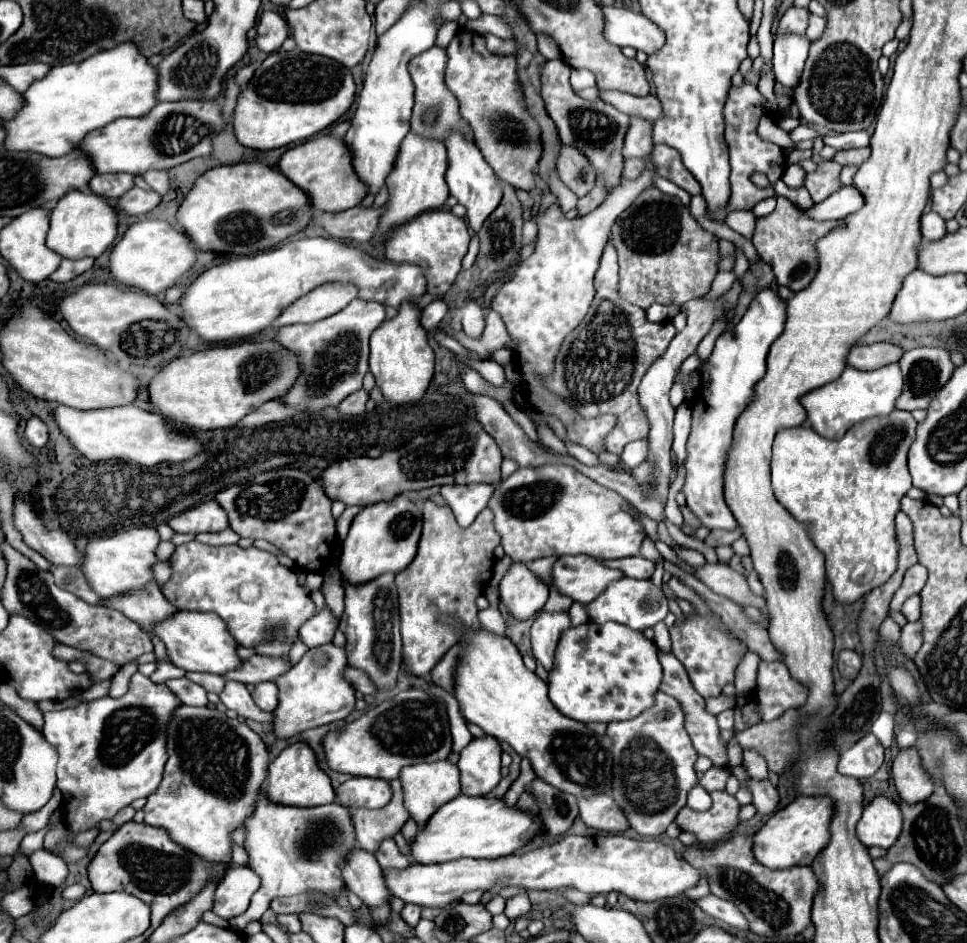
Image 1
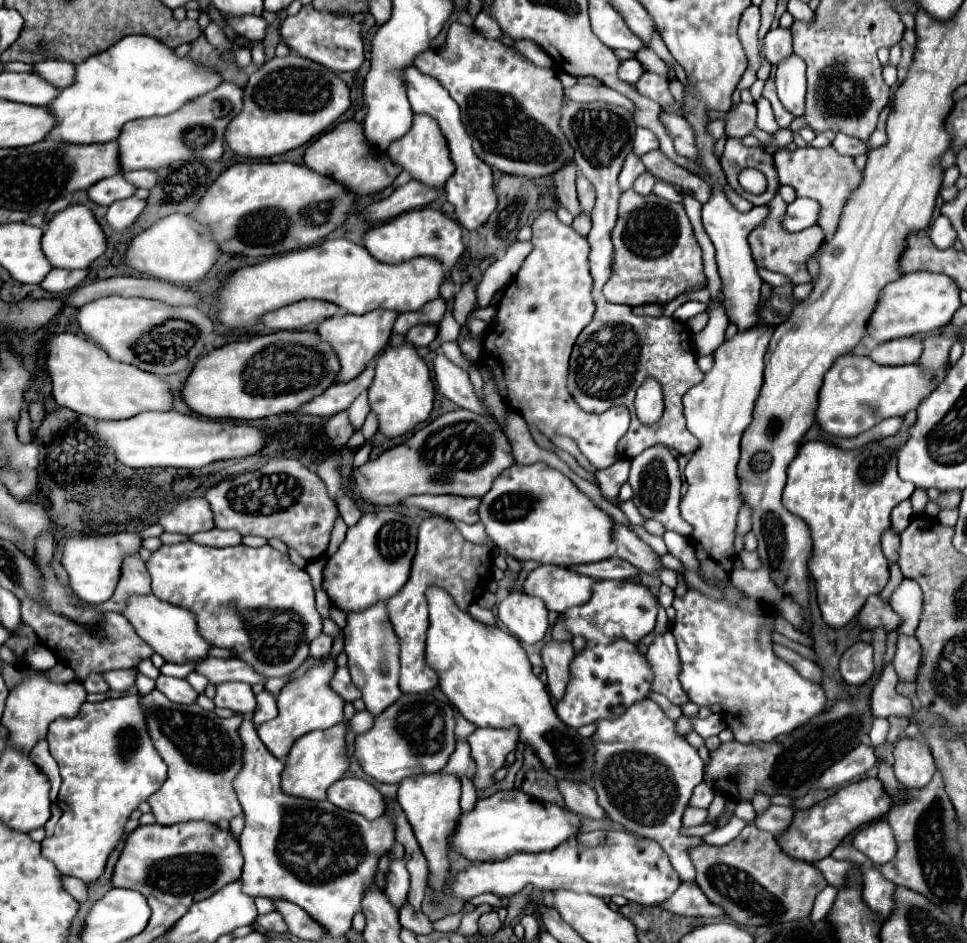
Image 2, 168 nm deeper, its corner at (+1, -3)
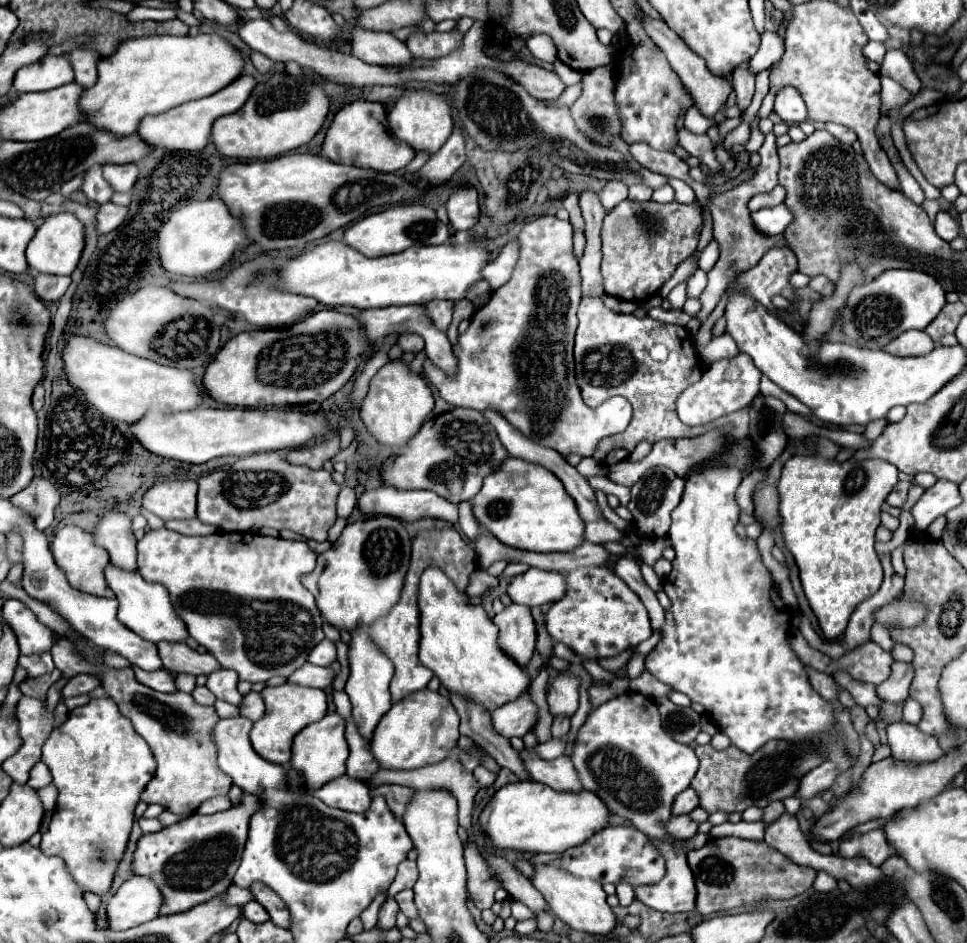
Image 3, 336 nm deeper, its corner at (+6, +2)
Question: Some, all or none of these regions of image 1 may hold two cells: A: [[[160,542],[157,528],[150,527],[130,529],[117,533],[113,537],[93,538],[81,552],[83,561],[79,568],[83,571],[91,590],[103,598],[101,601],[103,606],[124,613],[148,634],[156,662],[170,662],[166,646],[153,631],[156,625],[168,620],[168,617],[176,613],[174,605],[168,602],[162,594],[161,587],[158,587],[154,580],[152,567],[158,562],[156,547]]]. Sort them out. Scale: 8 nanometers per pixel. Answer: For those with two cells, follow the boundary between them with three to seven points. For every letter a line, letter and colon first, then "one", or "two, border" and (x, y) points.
A: two, border (153, 580), (137, 590), (103, 598)

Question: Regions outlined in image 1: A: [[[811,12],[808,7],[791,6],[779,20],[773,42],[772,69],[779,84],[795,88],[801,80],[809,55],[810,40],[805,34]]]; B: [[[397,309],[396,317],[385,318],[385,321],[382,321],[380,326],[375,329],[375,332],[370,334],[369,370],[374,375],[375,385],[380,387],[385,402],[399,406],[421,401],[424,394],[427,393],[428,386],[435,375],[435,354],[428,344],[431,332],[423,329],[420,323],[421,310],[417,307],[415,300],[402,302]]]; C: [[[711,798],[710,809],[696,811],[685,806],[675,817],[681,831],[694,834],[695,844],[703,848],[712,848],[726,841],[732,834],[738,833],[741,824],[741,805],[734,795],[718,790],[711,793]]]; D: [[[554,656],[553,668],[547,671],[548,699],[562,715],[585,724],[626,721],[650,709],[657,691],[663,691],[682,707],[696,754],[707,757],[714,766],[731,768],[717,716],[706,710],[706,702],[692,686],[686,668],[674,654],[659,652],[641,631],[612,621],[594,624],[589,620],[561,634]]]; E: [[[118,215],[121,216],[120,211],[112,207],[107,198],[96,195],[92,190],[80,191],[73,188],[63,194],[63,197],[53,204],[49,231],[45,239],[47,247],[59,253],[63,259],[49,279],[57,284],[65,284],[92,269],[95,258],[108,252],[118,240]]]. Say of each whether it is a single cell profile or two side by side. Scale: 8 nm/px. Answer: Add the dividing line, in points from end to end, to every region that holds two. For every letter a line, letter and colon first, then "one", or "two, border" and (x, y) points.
A: two, border (777, 34), (784, 32), (804, 34)
B: one
C: one
D: two, border (659, 652), (658, 660), (662, 669), (659, 690)
E: two, border (63, 258), (77, 259), (81, 256), (92, 256), (94, 258)

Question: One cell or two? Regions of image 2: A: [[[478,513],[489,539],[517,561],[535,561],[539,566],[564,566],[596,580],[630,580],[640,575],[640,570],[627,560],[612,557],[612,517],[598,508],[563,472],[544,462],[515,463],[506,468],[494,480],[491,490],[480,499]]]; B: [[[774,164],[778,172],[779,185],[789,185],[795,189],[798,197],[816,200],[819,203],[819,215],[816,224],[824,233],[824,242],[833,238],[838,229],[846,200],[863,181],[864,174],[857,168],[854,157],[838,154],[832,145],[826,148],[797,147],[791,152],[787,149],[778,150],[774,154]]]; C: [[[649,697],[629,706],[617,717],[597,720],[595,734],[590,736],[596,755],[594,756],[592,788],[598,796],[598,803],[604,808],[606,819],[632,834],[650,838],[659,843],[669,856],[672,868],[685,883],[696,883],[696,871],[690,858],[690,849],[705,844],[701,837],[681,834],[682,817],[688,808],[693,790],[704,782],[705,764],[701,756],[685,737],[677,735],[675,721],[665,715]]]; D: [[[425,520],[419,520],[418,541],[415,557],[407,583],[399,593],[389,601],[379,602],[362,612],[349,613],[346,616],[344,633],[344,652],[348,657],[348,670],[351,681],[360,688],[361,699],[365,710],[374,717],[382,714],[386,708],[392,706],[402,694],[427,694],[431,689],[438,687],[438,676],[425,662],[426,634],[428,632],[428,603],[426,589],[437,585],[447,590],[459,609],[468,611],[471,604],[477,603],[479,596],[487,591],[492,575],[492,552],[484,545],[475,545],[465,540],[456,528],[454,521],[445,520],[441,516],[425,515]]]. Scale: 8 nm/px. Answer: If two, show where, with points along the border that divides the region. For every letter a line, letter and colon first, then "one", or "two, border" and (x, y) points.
A: two, border (611, 557), (589, 562), (567, 566)
B: one
C: one
D: two, border (386, 603), (388, 619), (398, 640), (397, 683), (402, 693)

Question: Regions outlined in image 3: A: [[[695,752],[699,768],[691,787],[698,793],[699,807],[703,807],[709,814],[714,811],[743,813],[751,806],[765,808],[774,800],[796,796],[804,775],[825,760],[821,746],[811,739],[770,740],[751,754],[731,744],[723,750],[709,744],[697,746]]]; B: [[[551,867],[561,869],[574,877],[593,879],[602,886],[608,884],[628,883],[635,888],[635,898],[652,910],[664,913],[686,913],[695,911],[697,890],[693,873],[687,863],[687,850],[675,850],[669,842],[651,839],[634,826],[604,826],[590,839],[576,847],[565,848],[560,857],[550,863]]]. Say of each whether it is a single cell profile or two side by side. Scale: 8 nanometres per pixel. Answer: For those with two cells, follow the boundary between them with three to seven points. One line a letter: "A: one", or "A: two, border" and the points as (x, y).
A: one
B: two, border (652, 839), (651, 842), (665, 860), (665, 872), (657, 882), (635, 888)

